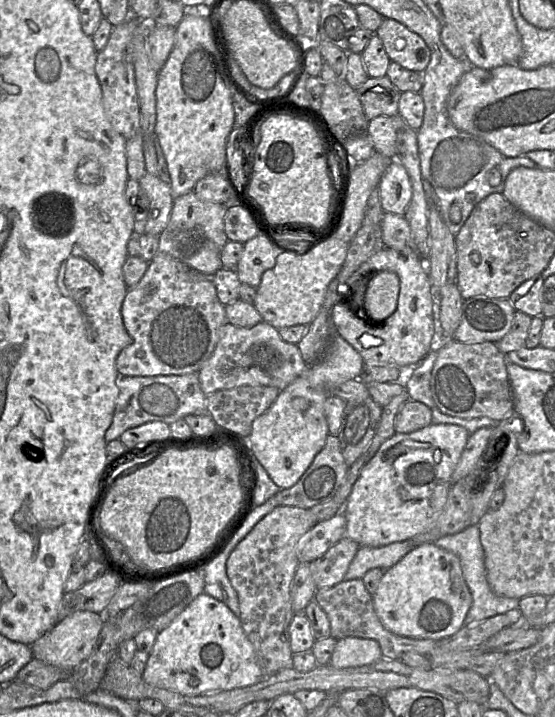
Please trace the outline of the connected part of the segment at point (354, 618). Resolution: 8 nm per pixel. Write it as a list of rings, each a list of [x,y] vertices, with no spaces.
[[[362,579],[343,580],[332,587],[317,589],[314,600],[327,615],[330,622],[330,635],[333,638],[373,639],[378,642],[383,658],[400,660],[406,652],[427,655],[438,643],[437,640],[405,637],[387,630],[375,613],[372,595],[365,588]]]

